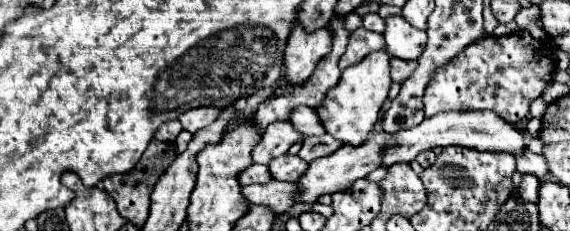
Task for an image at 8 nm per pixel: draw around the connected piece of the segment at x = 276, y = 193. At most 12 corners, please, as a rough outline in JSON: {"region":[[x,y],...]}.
{"region":[[269,181],[243,187],[249,203],[287,213],[299,203],[297,183]]}

